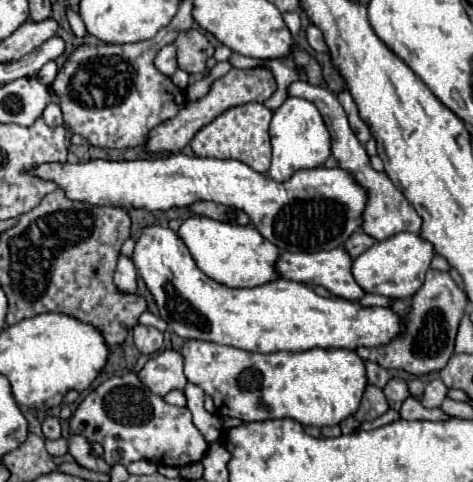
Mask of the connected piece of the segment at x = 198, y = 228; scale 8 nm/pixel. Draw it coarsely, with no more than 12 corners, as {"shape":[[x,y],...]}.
{"shape":[[188,217],[178,237],[228,287],[280,279],[280,249],[252,225]]}

